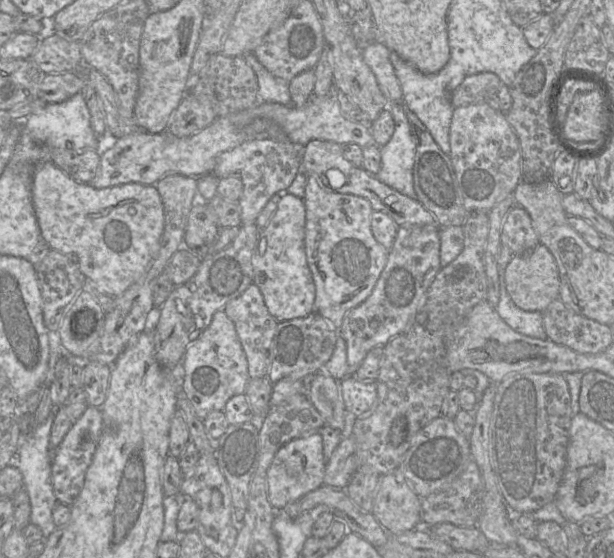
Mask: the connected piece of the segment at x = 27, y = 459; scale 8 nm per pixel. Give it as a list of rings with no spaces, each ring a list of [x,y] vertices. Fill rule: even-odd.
[[[53,404],[53,411],[49,414],[47,419],[41,423],[27,438],[24,438],[17,450],[19,455],[18,469],[22,473],[24,489],[28,493],[31,507],[30,523],[41,529],[44,539],[47,539],[57,528],[52,517],[52,511],[57,503],[57,499],[54,495],[52,485],[52,454],[49,451],[49,440],[51,427],[58,408],[59,406],[55,406]]]

